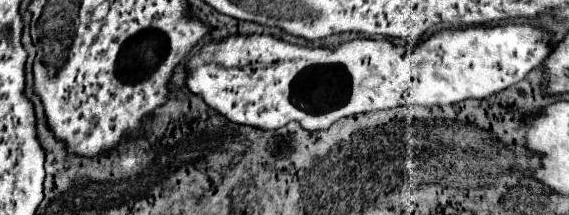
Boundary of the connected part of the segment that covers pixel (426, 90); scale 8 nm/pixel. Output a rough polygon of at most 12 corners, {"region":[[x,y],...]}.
{"region":[[531,24],[421,44],[211,40],[187,88],[233,124],[307,132],[481,100],[553,52]]}

